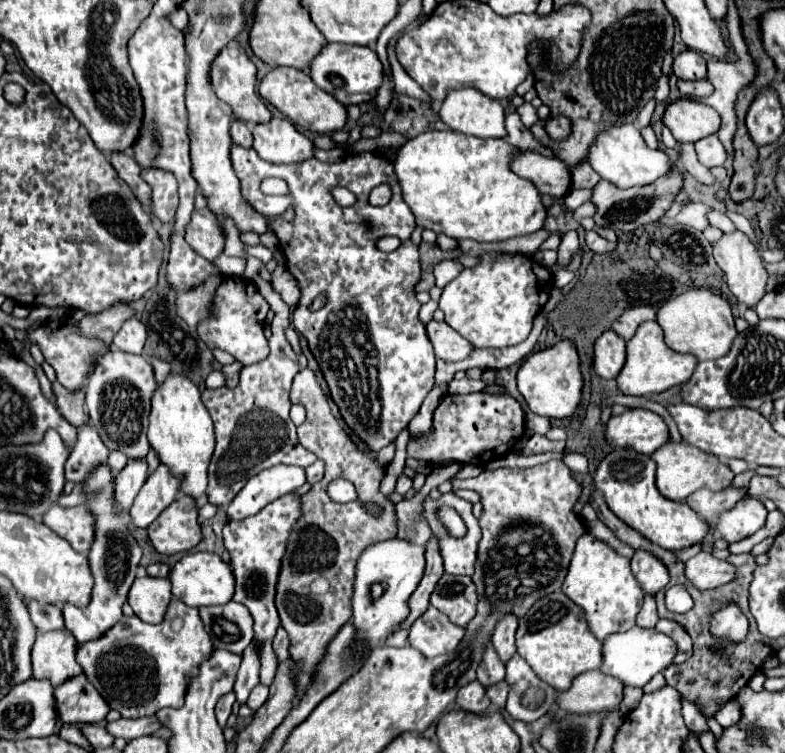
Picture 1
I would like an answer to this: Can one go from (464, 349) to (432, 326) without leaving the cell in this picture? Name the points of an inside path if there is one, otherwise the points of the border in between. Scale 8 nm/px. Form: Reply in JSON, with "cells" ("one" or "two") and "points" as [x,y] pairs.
{"cells":"one","points":[[444,330]]}

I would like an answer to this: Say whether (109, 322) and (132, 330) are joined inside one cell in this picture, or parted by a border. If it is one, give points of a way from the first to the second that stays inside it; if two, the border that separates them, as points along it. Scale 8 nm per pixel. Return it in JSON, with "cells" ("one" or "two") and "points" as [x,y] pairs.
{"cells":"two","points":[[113,347],[113,339],[125,324],[125,321],[136,315]]}

